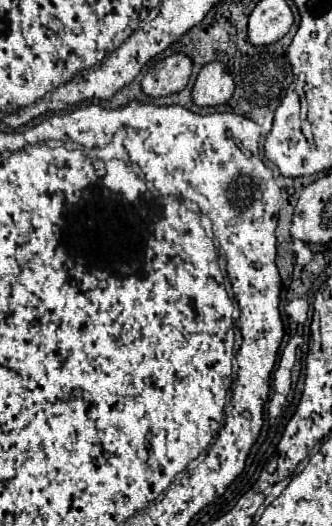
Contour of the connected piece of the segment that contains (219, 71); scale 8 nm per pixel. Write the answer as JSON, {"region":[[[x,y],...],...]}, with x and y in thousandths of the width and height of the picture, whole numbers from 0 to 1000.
{"region":[[[636,118],[617,122],[581,163],[581,194],[587,202],[660,202],[684,198],[702,183],[702,148],[690,144],[678,122]]]}

